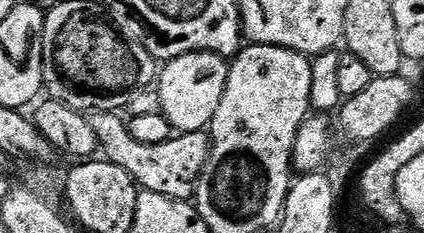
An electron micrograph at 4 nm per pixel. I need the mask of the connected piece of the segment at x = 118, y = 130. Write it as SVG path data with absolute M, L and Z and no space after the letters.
M94 112L88 121L97 135L104 159L127 170L127 174L136 180L138 189L163 194L172 200L192 197L197 175L209 157L210 139L205 132L182 132L170 135L169 139L158 144L143 144L129 133L128 123L117 112Z

